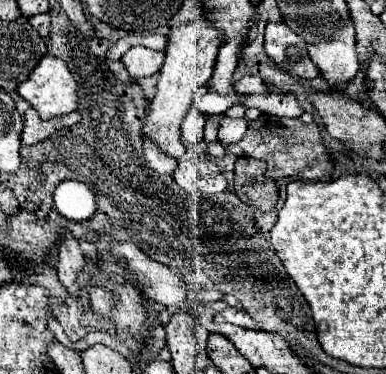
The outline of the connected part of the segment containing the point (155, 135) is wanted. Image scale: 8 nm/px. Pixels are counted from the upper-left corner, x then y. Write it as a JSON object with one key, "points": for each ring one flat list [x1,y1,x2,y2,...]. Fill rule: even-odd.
{"points":[[207,19,199,23,187,23,175,29,171,35,167,35,169,47,165,53,165,63,159,71,157,95,149,103,147,117,143,123,143,137,151,139,151,143,155,143,165,155,171,155,175,159,183,157,185,153,185,147,181,143,181,121,187,115,189,107,193,105,193,91,209,83,213,73,215,53,221,43,219,33,205,23]]}

